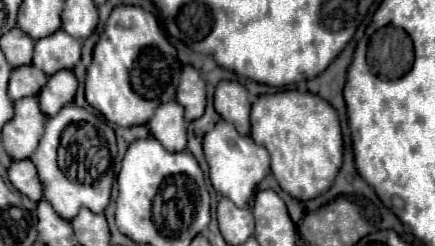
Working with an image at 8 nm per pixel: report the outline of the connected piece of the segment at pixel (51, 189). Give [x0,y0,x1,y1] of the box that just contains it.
[31,104,113,220]

